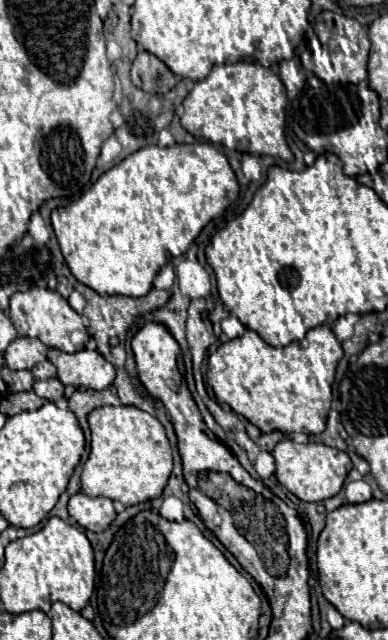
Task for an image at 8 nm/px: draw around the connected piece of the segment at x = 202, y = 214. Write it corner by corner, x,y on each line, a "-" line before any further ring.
194,143
194,145
172,145
172,147
158,147
158,145
152,145
152,147
144,147
132,155
128,155
124,161
120,161
118,165
114,165
110,171
106,171
86,193
82,193
82,197
74,203
70,203
68,207
60,207
56,211
52,211
52,227
54,227
54,233
56,233
56,239
60,243
60,249
62,249
62,255
66,259
66,265
70,267
72,275
92,287
94,291
100,291
100,295
132,295
132,297
144,297
148,295
148,291
152,289
152,281
154,277
158,275
158,271
174,257
182,257
190,245
194,243
194,239
198,237
198,233
216,217
220,217
238,197
238,181
236,181
236,175
228,163
228,159
216,149
212,147
210,143

